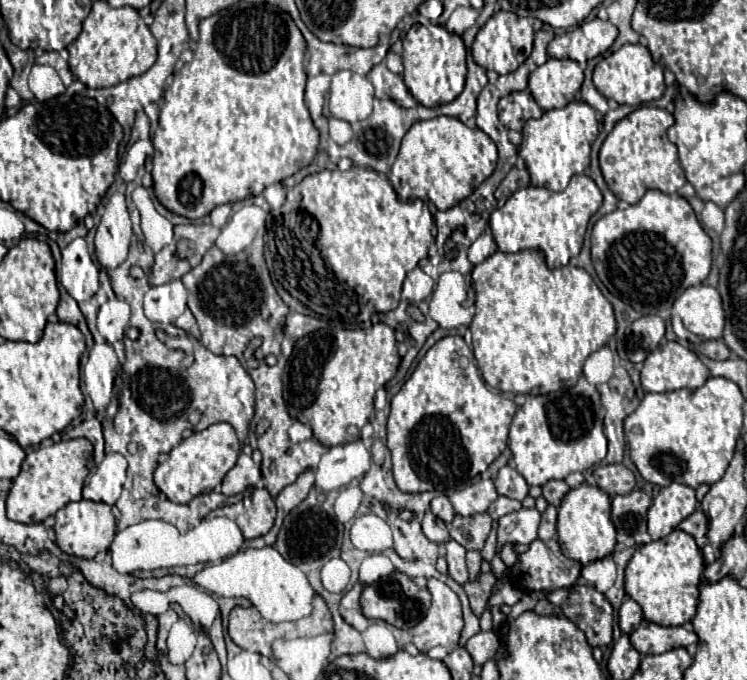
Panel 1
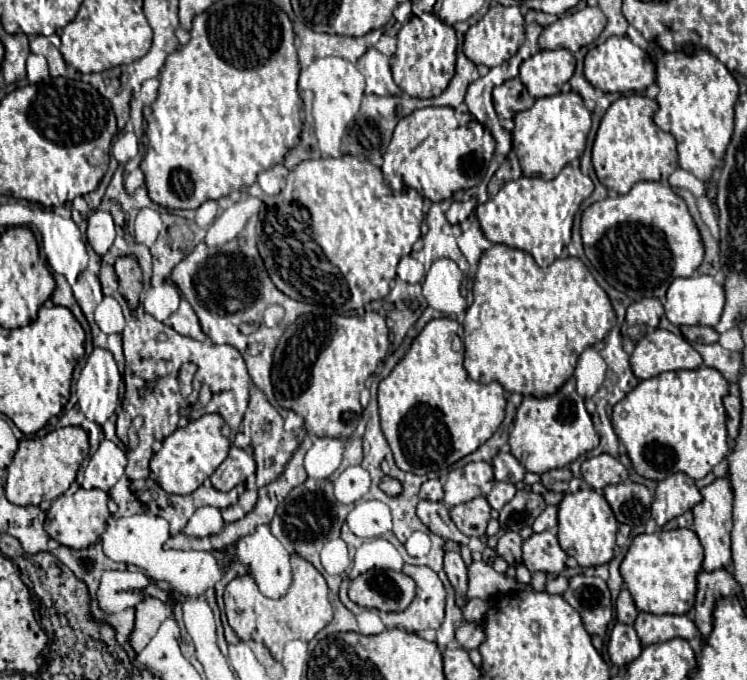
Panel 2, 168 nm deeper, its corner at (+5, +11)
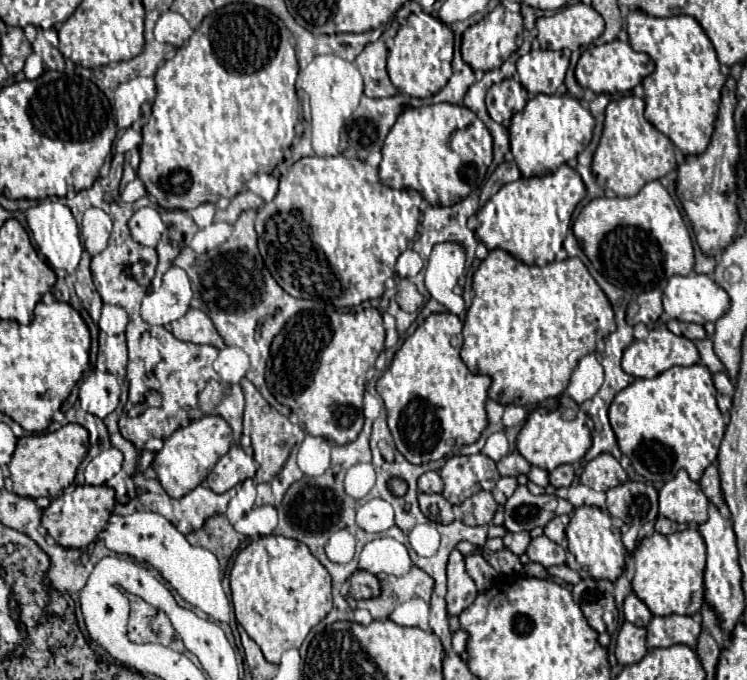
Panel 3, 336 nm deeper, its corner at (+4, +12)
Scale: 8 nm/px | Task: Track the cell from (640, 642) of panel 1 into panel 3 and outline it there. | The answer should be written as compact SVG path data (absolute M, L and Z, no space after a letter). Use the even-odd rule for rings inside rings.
M654 616L648 630L648 646L652 648L668 648L674 644L684 644L688 648L696 648L696 640L700 634L700 622L692 616Z

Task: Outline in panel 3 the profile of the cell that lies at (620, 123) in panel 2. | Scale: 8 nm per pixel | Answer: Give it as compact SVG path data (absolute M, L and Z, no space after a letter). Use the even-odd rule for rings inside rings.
M626 94L606 106L604 132L592 162L594 180L600 188L606 188L616 196L634 196L644 184L674 172L676 164L674 144L644 118L642 98Z

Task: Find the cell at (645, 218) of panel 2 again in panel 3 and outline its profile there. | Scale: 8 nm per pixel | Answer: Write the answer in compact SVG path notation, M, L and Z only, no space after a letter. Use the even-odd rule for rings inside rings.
M648 182L636 196L630 198L594 198L588 202L578 218L572 224L572 232L576 240L580 240L580 246L584 254L590 258L592 266L614 286L620 286L628 294L640 294L646 290L658 288L660 292L666 288L668 278L674 274L686 276L694 268L694 248L688 234L688 228L680 216L678 206L674 204L668 190L658 182Z

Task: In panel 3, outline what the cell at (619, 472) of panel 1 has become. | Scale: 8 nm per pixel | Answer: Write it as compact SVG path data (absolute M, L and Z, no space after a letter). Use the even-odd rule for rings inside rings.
M600 454L594 460L590 460L580 476L582 484L586 484L598 492L606 492L618 484L624 484L626 480L628 480L628 476L626 476L624 468L610 454Z

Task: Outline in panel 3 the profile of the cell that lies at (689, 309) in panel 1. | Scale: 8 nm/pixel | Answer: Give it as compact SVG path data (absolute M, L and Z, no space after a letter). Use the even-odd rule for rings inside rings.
M690 272L688 276L672 276L664 290L662 302L664 302L664 312L668 318L680 320L680 322L694 322L694 324L716 322L730 308L730 298L726 290L722 290L706 274L696 274L696 272Z

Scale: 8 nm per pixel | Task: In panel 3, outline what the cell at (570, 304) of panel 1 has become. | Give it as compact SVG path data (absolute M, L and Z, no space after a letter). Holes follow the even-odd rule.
M490 250L490 254L486 256L486 260L478 266L478 270L474 272L474 302L466 312L466 320L464 320L464 346L462 346L462 360L466 362L466 366L474 372L474 374L486 374L492 378L492 384L488 388L488 398L508 406L518 402L518 406L528 406L528 404L536 404L548 398L556 398L560 394L564 394L564 390L568 388L572 370L576 368L578 360L586 354L592 354L596 350L596 344L600 340L604 340L608 334L612 334L616 330L616 322L614 322L614 312L610 302L606 300L606 294L602 292L602 288L596 284L596 280L590 276L588 268L582 264L580 258L568 258L562 262L550 262L546 266L526 266L522 262L518 262L516 258L512 258L508 252L504 250Z

